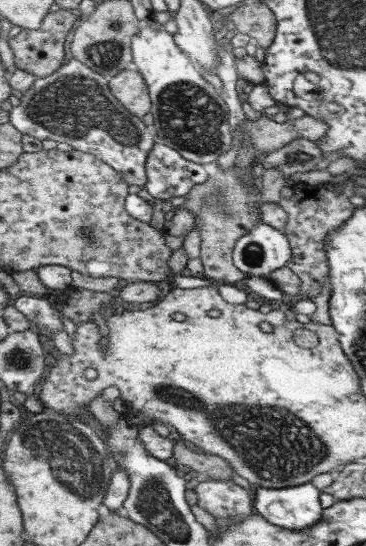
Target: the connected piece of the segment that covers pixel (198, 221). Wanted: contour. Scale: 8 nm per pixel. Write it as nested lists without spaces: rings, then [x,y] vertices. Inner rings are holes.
[[[212,166],[212,176],[206,183],[196,184],[184,196],[186,202],[182,208],[192,212],[195,218],[195,227],[200,227],[201,262],[203,272],[207,279],[215,283],[240,285],[247,277],[235,263],[235,247],[239,240],[252,231],[258,223],[262,222],[259,210],[261,192],[255,185],[246,185],[241,182],[236,166],[222,172],[219,166]]]

